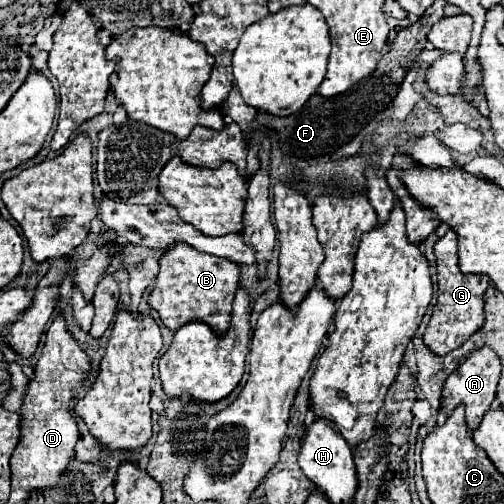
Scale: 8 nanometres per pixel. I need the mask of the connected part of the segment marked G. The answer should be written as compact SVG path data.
M451 229L435 243L435 257L437 257L439 291L437 291L437 303L433 307L431 321L425 329L423 341L433 353L447 355L453 349L461 347L483 325L485 321L483 295L489 285L489 277L461 273L459 261L457 261L457 233L453 233Z

